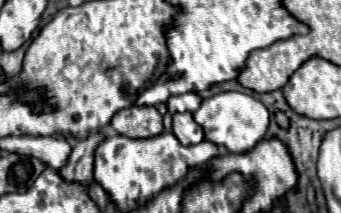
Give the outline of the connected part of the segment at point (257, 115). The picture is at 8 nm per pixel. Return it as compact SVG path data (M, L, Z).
M226 91L212 95L202 101L200 109L194 113L194 121L204 129L204 139L224 147L228 153L246 153L266 135L270 113L252 95L240 91Z

